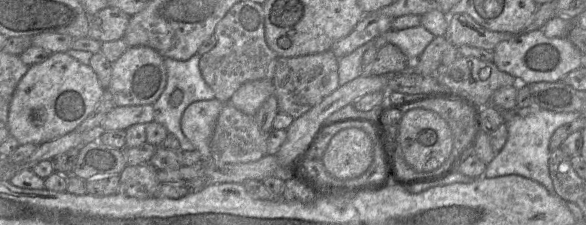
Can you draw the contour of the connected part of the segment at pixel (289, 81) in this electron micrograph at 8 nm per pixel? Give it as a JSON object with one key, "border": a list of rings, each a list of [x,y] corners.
{"border":[[[330,50],[297,57],[278,57],[272,81],[279,111],[298,118],[339,87],[338,58]]]}

